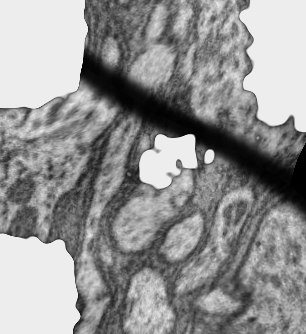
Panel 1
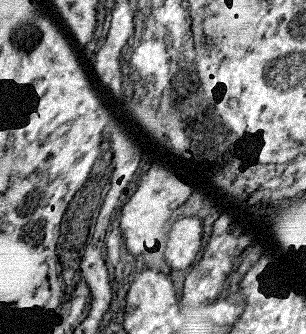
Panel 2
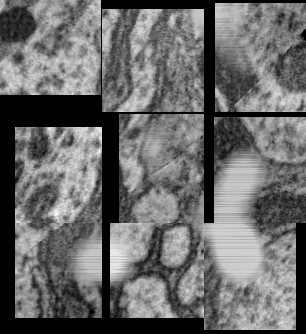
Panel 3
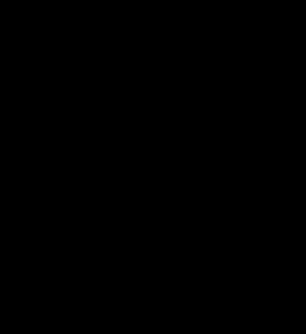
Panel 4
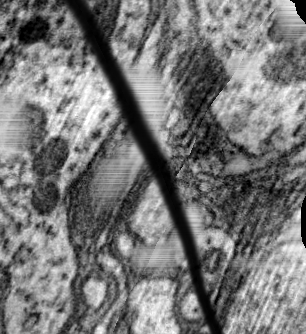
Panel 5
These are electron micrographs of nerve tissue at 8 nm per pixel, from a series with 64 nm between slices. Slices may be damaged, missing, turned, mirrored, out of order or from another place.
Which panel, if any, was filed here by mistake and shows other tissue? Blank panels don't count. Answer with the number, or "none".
none

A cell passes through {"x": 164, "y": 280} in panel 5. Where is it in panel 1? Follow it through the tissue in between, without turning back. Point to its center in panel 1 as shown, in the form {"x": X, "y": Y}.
{"x": 147, "y": 310}

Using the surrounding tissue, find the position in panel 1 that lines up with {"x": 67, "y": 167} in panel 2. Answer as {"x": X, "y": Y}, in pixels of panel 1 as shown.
{"x": 59, "y": 164}

